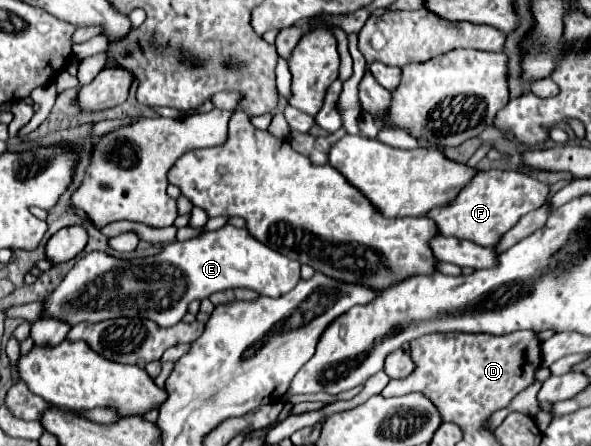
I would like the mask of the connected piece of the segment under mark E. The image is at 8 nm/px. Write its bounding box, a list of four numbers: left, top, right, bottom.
[43,226,299,326]

